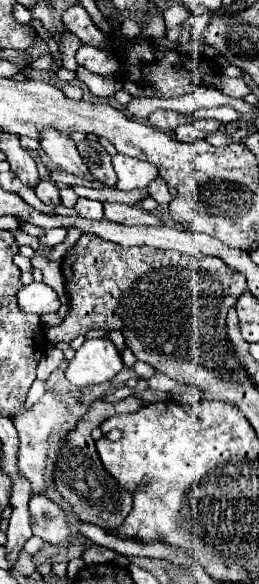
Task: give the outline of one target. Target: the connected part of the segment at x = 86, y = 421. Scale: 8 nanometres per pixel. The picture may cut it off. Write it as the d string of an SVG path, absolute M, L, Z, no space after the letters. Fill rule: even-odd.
M128 396L116 404L110 404L104 400L94 400L90 404L86 416L76 424L74 430L70 430L64 436L64 442L58 450L58 458L54 464L54 484L56 484L56 492L72 506L72 512L82 522L90 522L100 528L116 528L122 524L122 520L126 518L126 512L132 508L130 492L126 492L104 470L90 432L92 432L92 428L99 427L106 418L124 414L124 412L134 412L134 410L140 410L142 406L144 406L144 402L138 396Z

